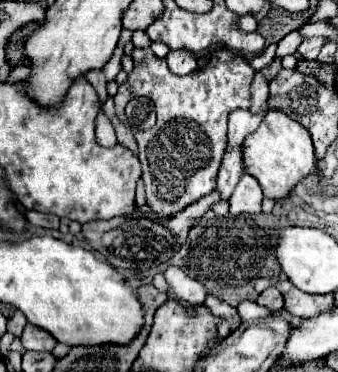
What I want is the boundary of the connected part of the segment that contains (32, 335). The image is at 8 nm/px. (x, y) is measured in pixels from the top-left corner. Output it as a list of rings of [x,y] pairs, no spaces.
[[[33,324],[25,326],[21,342],[23,342],[25,350],[37,350],[37,352],[51,352],[55,348],[55,344],[57,344],[53,336],[49,336],[45,330],[41,330],[41,328],[33,326]]]

